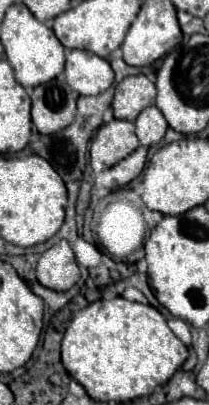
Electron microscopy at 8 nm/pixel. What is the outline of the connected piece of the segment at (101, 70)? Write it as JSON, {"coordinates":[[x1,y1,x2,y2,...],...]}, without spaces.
{"coordinates":[[66,50,66,82,80,96,96,96,114,84,114,70,106,58,88,50]]}

